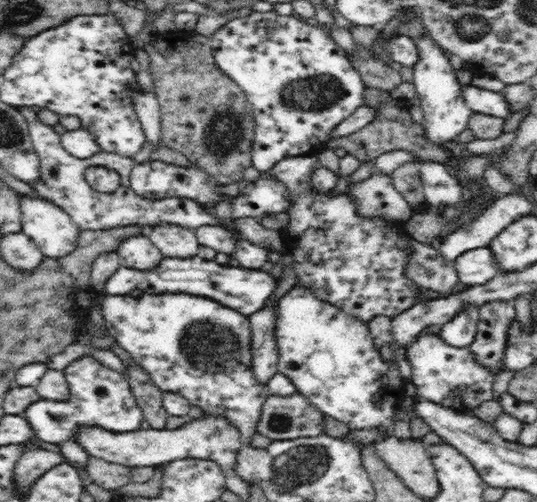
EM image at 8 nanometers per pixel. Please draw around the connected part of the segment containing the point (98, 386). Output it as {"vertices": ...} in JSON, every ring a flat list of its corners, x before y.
{"vertices":[[80,357,74,363,70,363,63,371,69,384,68,400,48,400,40,399,31,403,21,415,28,420,29,426,34,431,35,438,46,443,56,444,57,446,68,442,76,441,77,432,83,426,100,427,106,431,116,434,137,431,143,421,143,411,137,404,136,398,130,389,126,376,108,367,105,367,94,357]]}

